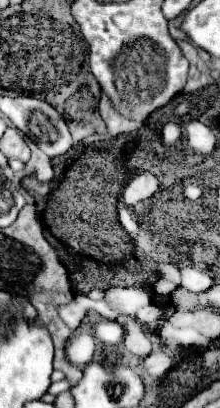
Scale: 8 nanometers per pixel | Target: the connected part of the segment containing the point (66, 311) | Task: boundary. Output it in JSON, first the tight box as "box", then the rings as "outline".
{"box":[59,295,91,331],"outline":[[[79,295],[79,297],[75,297],[73,303],[61,305],[59,315],[65,321],[65,325],[75,331],[81,325],[81,319],[83,319],[85,311],[89,311],[89,309],[91,309],[91,299],[87,299],[85,295]]]}

